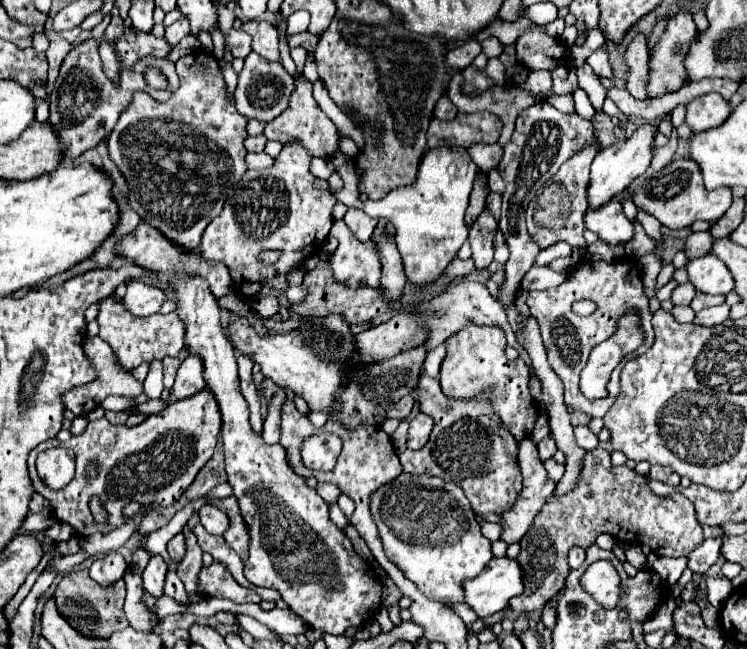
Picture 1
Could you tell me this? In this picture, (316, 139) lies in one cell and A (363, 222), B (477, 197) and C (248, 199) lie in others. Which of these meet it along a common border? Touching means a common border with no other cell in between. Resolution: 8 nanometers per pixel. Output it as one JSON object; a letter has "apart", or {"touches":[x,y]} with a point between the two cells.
{"A":"apart","B":"apart","C":{"touches":[301,144]}}

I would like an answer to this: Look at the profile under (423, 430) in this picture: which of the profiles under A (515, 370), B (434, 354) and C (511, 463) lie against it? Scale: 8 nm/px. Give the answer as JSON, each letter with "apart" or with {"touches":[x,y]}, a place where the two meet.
{"A":"apart","B":"apart","C":{"touches":[430,432]}}

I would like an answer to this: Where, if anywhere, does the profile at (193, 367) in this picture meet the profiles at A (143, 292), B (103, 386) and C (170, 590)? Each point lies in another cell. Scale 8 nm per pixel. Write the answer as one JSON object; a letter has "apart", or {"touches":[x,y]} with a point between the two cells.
{"A":"apart","B":"apart","C":"apart"}

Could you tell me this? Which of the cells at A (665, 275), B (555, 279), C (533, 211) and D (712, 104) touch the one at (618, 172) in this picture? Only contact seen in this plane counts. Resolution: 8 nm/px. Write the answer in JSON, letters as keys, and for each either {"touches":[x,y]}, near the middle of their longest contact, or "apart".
{"A":"apart","B":"apart","C":{"touches":[588,177]},"D":"apart"}

